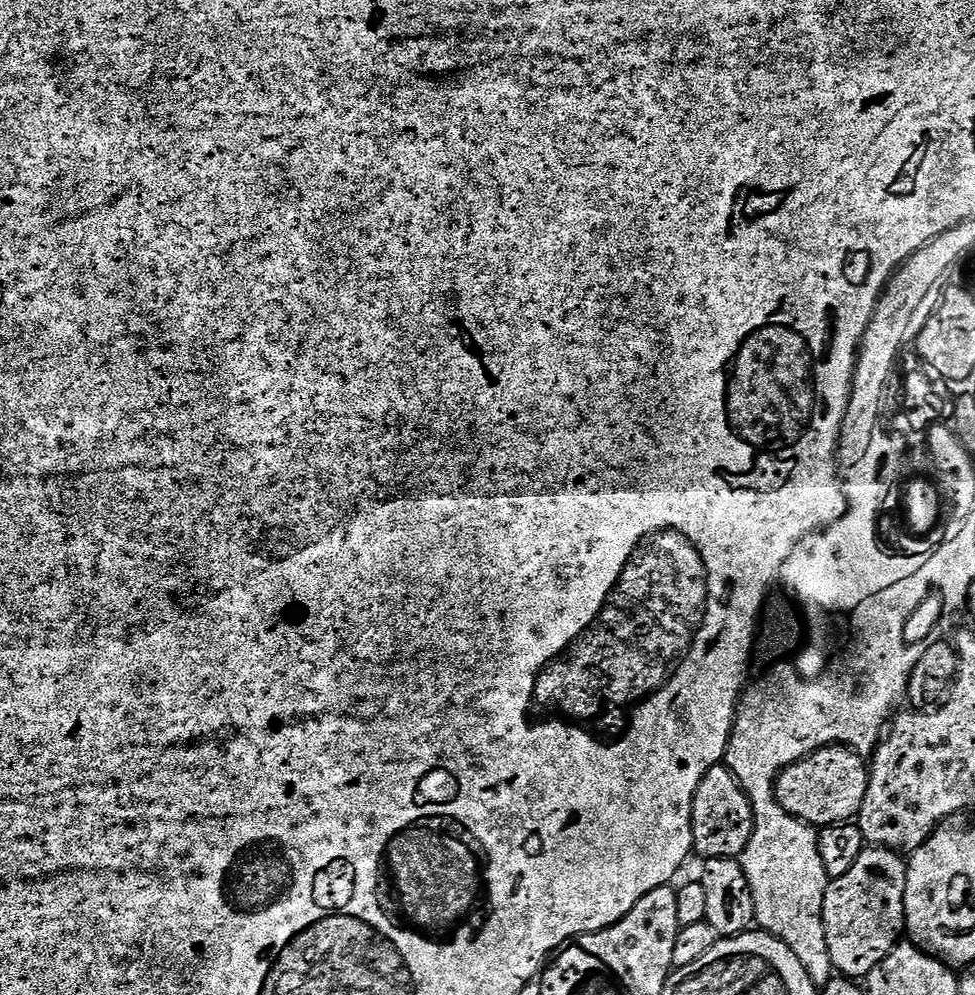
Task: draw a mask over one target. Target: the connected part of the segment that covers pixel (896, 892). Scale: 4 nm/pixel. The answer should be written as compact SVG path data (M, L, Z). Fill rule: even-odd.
M868 846L846 874L829 883L824 895L826 946L830 950L833 969L841 977L867 977L896 947L906 928L904 895L907 873L905 857L899 851Z

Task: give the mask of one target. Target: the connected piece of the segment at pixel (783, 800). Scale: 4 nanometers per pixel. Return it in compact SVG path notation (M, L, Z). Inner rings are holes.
M828 745L776 777L775 796L790 815L816 828L851 821L860 811L868 789L868 768L863 757L844 745Z

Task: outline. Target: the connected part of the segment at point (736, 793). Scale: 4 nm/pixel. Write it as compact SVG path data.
M726 766L711 768L692 794L692 850L704 860L739 857L752 837L752 807Z

